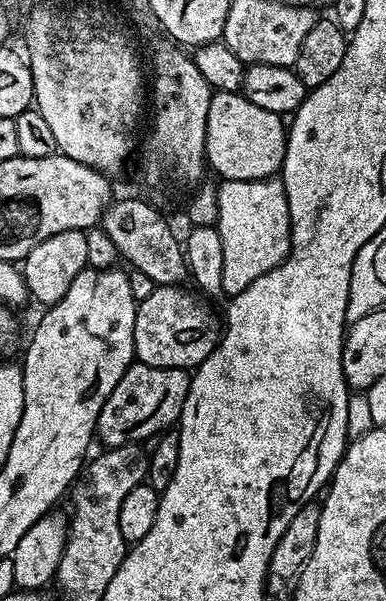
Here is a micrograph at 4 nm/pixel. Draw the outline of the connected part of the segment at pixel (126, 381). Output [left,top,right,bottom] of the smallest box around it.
[95,362,190,448]

